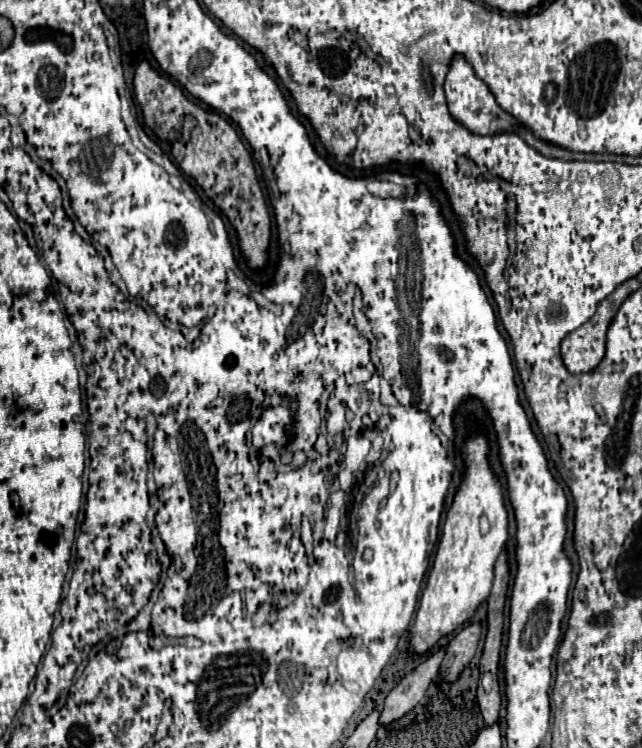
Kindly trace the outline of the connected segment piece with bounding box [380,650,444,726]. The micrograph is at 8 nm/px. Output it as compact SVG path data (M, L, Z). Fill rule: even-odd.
M444 650L434 652L426 662L422 662L416 670L412 670L400 680L400 684L386 696L384 708L380 710L380 726L388 726L390 722L402 718L422 700L430 682L438 676L442 658Z

